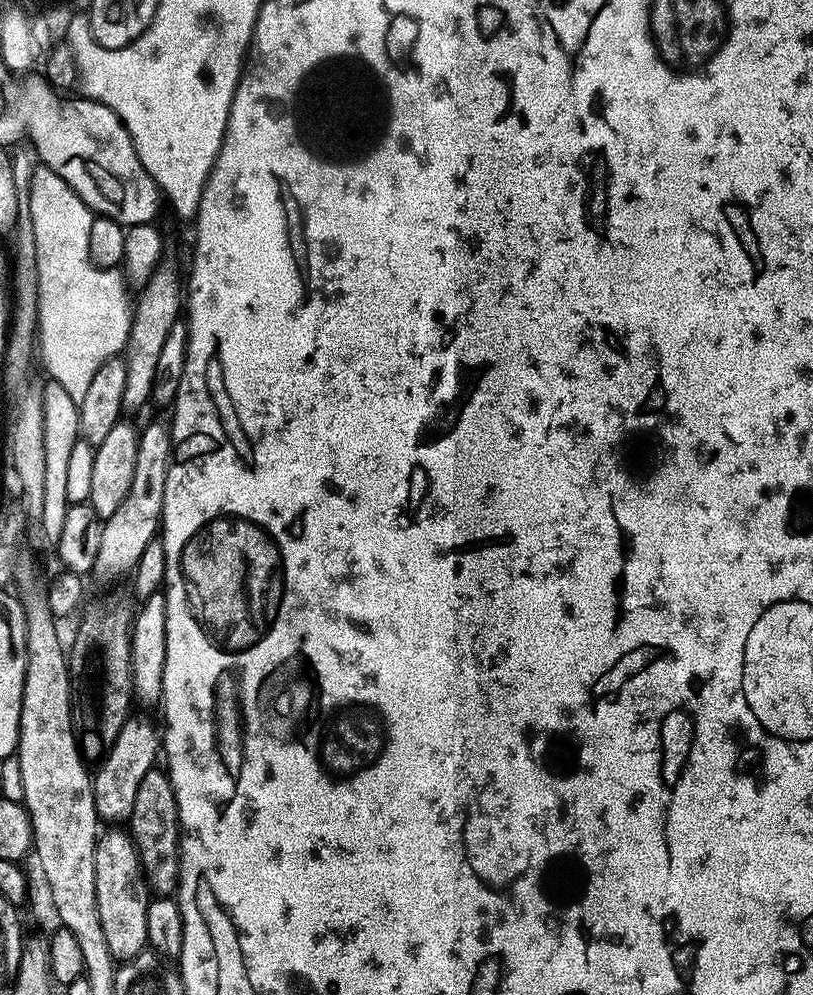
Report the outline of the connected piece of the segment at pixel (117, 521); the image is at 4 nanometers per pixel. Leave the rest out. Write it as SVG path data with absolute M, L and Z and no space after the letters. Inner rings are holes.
M152 424L145 432L141 431L134 458L134 482L130 482L130 492L122 498L122 506L104 521L102 542L98 545L97 558L92 572L104 580L115 576L126 577L135 569L142 552L151 540L157 539L162 514L162 498L166 494L166 474L172 458L172 437L169 429L160 424Z

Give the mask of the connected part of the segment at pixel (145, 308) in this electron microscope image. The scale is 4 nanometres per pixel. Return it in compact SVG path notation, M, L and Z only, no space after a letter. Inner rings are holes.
M167 262L157 264L154 274L148 280L148 285L139 289L138 296L140 296L140 301L137 302L132 312L132 328L128 331L126 351L122 356L126 366L126 388L122 390L122 406L124 412L128 414L138 411L144 403L147 405L152 399L152 387L158 370L158 354L161 353L174 322L182 316L182 272L180 276L179 270Z

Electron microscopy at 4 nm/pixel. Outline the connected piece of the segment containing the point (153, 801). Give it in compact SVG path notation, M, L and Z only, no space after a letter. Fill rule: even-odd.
M153 770L142 778L138 794L134 798L134 810L126 821L132 845L140 859L140 871L149 893L156 898L168 898L175 893L180 883L180 824L176 818L176 799L168 773Z

